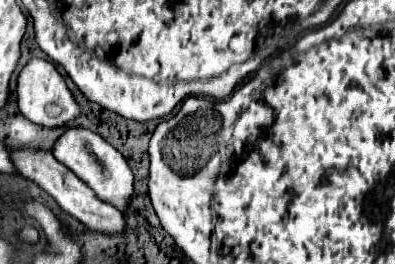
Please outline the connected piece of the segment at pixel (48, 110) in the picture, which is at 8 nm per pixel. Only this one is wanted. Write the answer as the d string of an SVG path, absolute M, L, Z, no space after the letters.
M32 58L18 76L18 108L20 112L34 124L44 128L62 128L68 126L68 122L76 120L80 116L80 106L76 104L72 92L68 90L62 74L56 70L56 66L42 58Z

